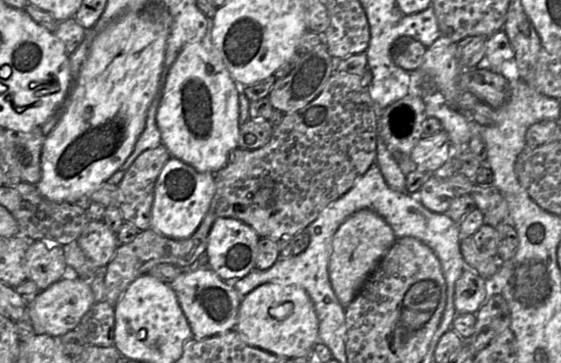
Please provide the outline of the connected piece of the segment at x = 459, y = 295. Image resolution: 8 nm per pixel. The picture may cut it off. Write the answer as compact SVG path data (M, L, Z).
M465 268L454 286L454 307L457 314L476 314L486 300L485 279L470 268Z

